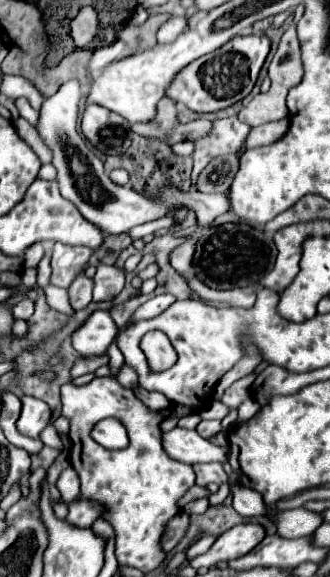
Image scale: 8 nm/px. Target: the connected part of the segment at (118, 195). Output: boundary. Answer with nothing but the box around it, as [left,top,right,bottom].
[36,80,230,234]

